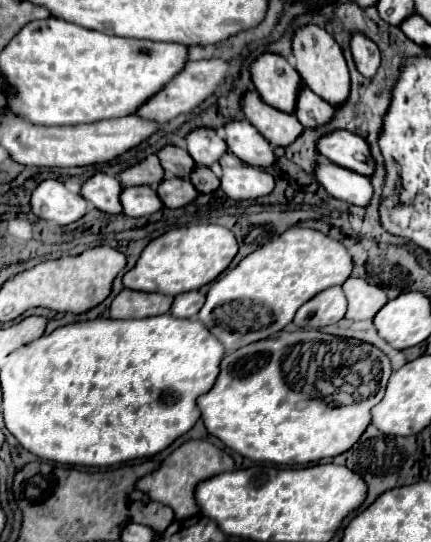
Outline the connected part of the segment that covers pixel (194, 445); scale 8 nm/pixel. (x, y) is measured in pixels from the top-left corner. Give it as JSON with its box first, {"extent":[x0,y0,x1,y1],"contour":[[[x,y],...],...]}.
{"extent":[137,440,235,520],"contour":[[[189,440],[183,446],[179,446],[173,454],[169,454],[163,460],[159,470],[143,476],[137,482],[137,488],[141,492],[145,492],[151,500],[157,500],[157,502],[173,508],[175,520],[185,520],[185,518],[199,514],[199,506],[197,506],[197,500],[195,500],[197,484],[207,480],[207,478],[213,478],[215,474],[231,472],[231,470],[235,470],[235,462],[227,452],[219,450],[217,446],[213,446],[207,440]]]}

